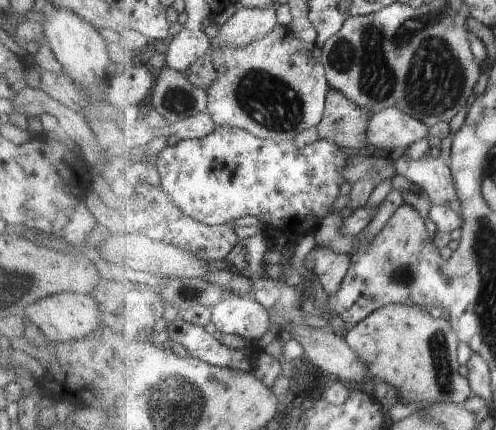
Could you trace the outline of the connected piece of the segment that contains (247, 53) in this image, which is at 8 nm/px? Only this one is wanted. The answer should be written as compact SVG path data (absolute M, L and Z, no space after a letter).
M281 24L265 38L239 49L211 48L213 64L218 72L217 80L208 92L207 112L216 126L232 126L249 131L260 139L276 143L295 140L307 128L317 126L324 119L326 98L332 86L326 77L326 65L322 61L322 48L316 43L306 43L295 38L289 29Z

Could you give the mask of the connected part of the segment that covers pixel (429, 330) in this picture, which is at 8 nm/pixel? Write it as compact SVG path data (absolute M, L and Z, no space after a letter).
M391 303L370 314L344 336L368 366L371 380L383 381L399 391L401 403L428 402L462 405L472 396L467 377L459 374L459 340L449 320L435 319L422 306Z

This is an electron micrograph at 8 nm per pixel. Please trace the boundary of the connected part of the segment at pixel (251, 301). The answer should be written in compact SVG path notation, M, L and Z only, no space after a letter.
M227 295L211 310L211 321L222 334L238 334L259 345L269 335L270 310L252 295Z

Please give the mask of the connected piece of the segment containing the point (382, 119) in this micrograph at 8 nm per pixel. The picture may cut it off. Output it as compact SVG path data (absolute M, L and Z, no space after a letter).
M395 107L386 108L379 114L374 114L368 122L368 142L371 146L384 148L385 151L395 150L395 148L409 148L411 144L429 138L430 126L421 122L419 119L413 118L411 115L405 114L402 110Z

